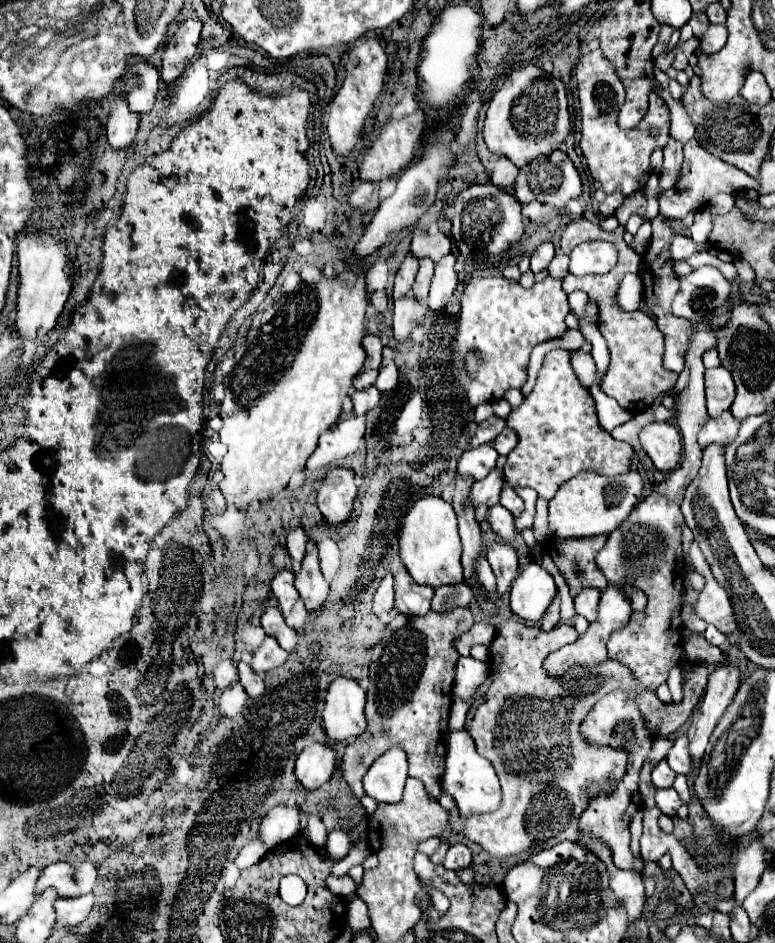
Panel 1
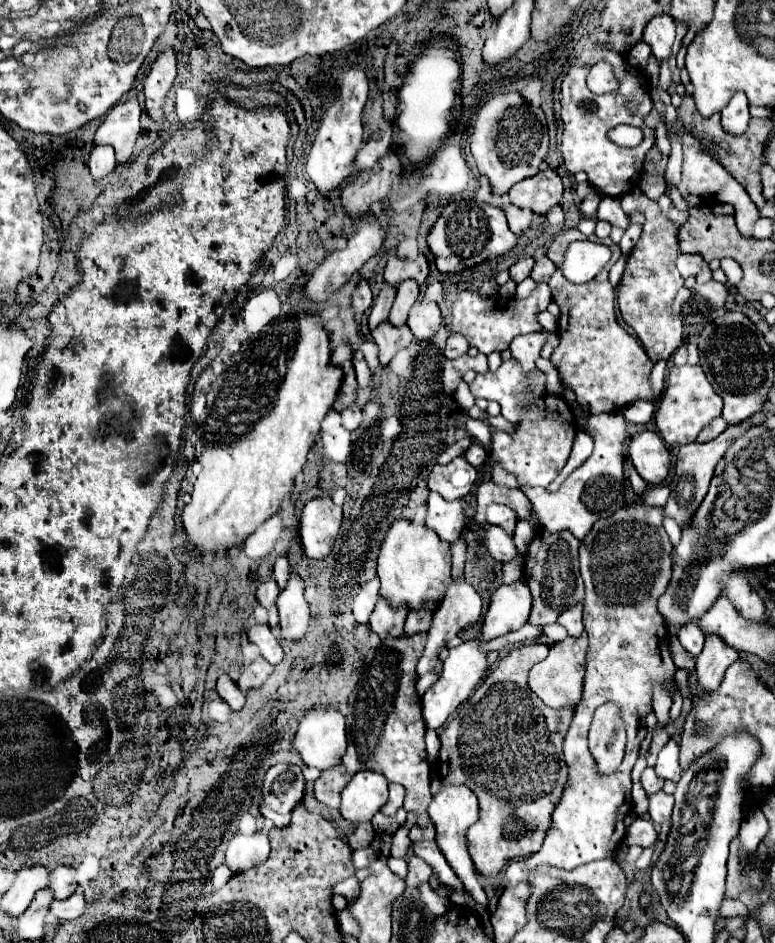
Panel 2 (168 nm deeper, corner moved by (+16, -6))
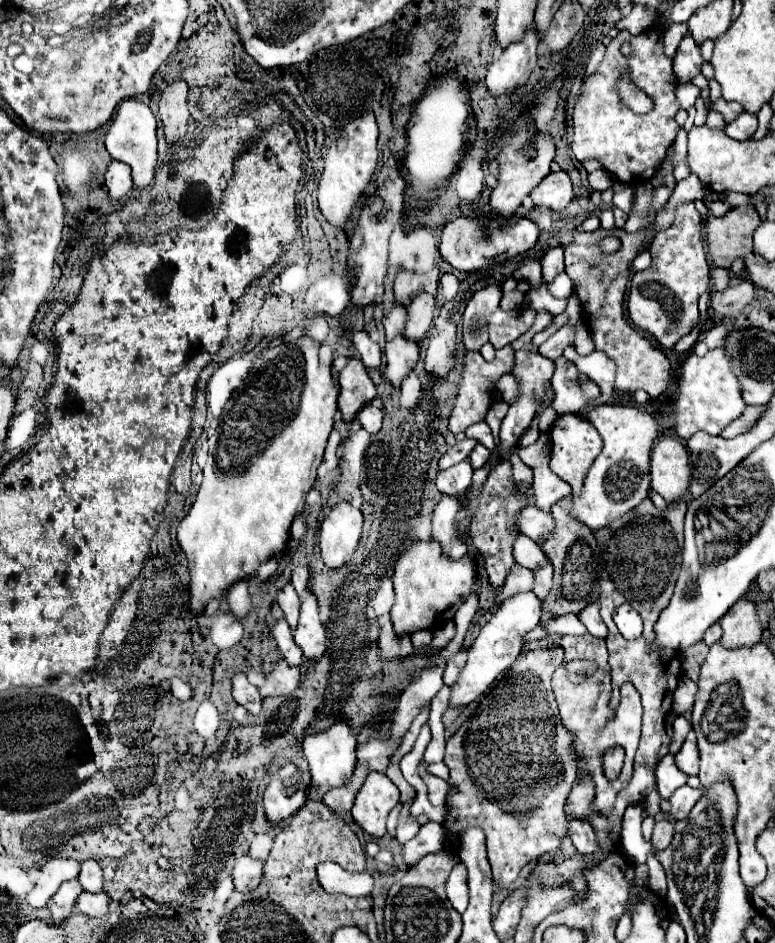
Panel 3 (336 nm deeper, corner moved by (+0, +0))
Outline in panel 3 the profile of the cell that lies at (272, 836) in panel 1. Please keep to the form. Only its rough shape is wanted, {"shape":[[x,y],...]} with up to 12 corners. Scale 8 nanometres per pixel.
{"shape":[[242,854],[234,866],[234,886],[240,892],[256,888],[264,862]]}

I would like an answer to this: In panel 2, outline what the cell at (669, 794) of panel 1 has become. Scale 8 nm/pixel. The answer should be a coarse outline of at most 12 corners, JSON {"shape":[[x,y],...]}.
{"shape":[[666,792],[650,796],[650,820],[670,820],[674,796]]}

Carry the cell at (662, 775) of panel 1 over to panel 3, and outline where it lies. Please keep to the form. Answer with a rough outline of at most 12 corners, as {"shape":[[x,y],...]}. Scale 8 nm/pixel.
{"shape":[[666,754],[656,768],[660,798],[686,784],[686,774]]}

